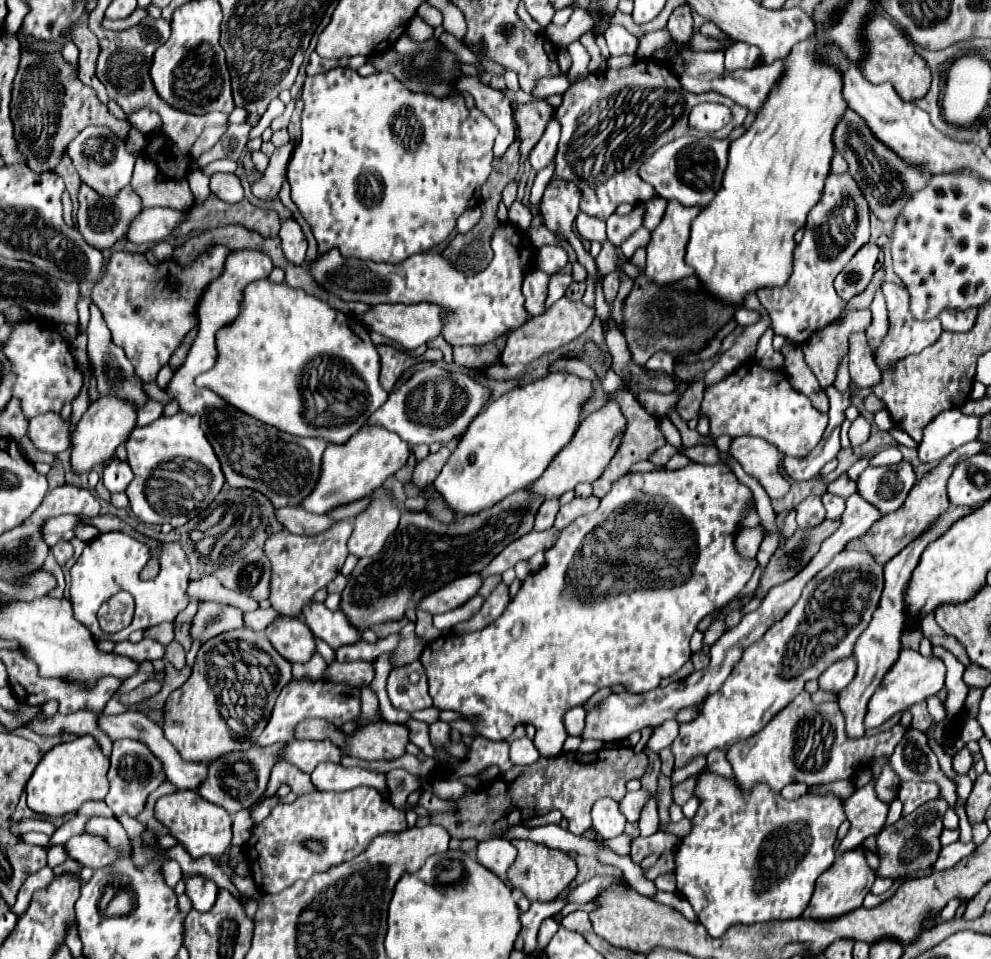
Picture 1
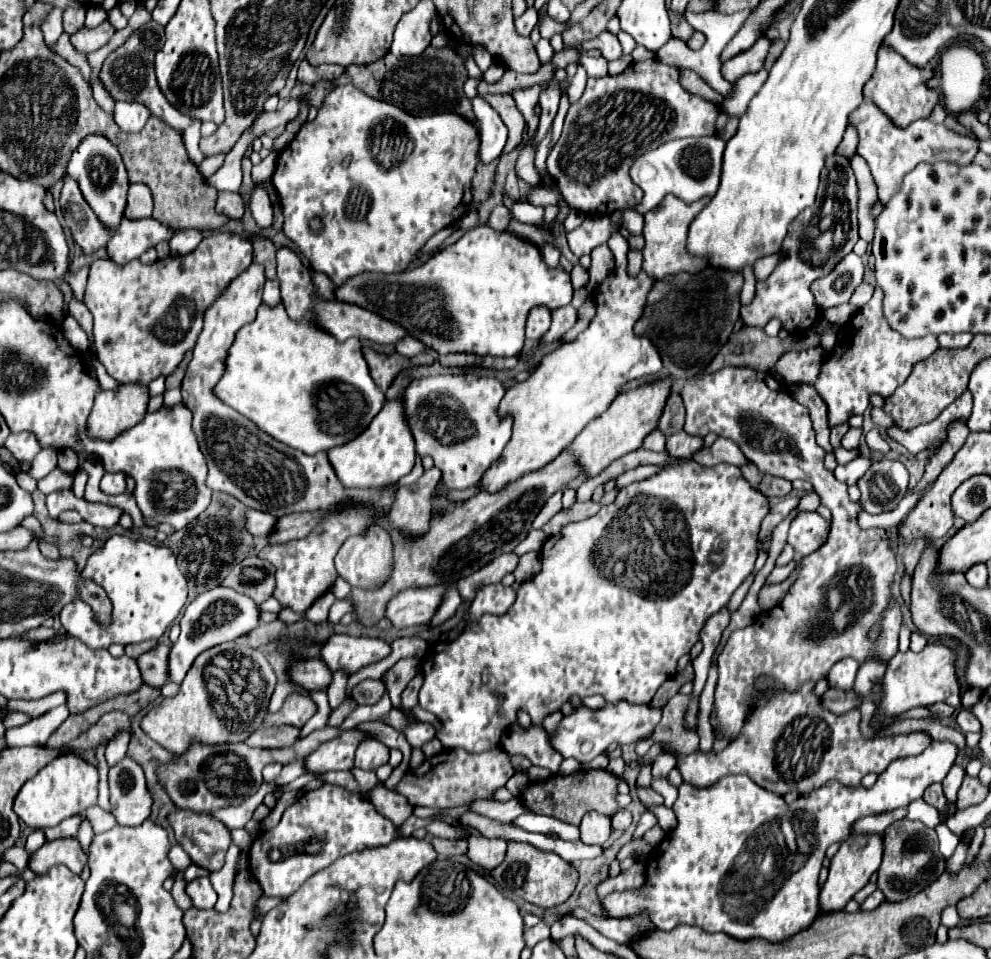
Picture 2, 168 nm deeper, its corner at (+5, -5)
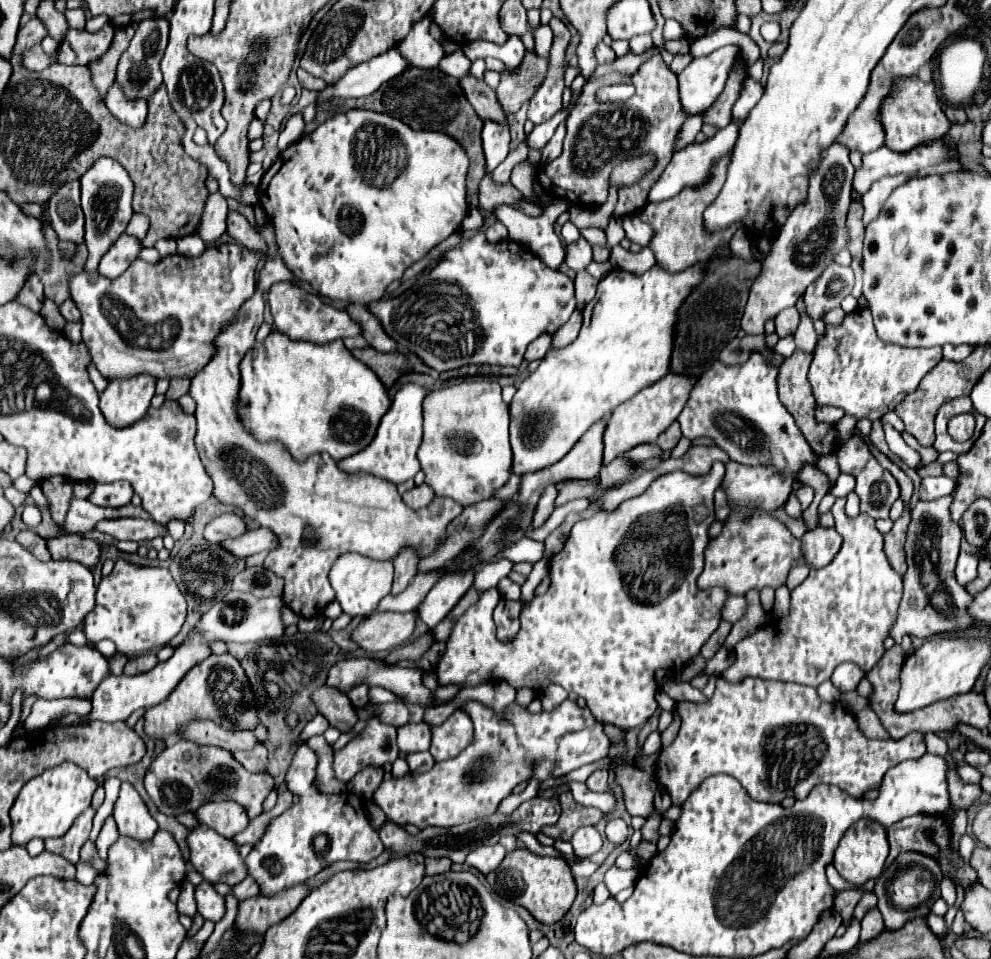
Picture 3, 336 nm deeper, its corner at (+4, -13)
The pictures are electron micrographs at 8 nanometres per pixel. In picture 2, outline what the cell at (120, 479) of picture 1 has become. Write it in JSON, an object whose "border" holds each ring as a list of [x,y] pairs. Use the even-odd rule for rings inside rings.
{"border":[[[124,472],[104,474],[100,480],[100,490],[104,494],[122,494],[126,490],[126,474]]]}

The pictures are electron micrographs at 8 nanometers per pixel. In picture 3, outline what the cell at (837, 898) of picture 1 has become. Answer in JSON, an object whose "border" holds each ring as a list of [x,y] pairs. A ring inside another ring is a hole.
{"border":[[[859,820],[857,824],[853,824],[843,840],[839,842],[837,850],[835,850],[835,868],[837,872],[853,886],[863,886],[867,880],[875,880],[883,868],[885,868],[885,860],[889,854],[889,844],[887,844],[887,834],[885,828],[873,820]]]}

